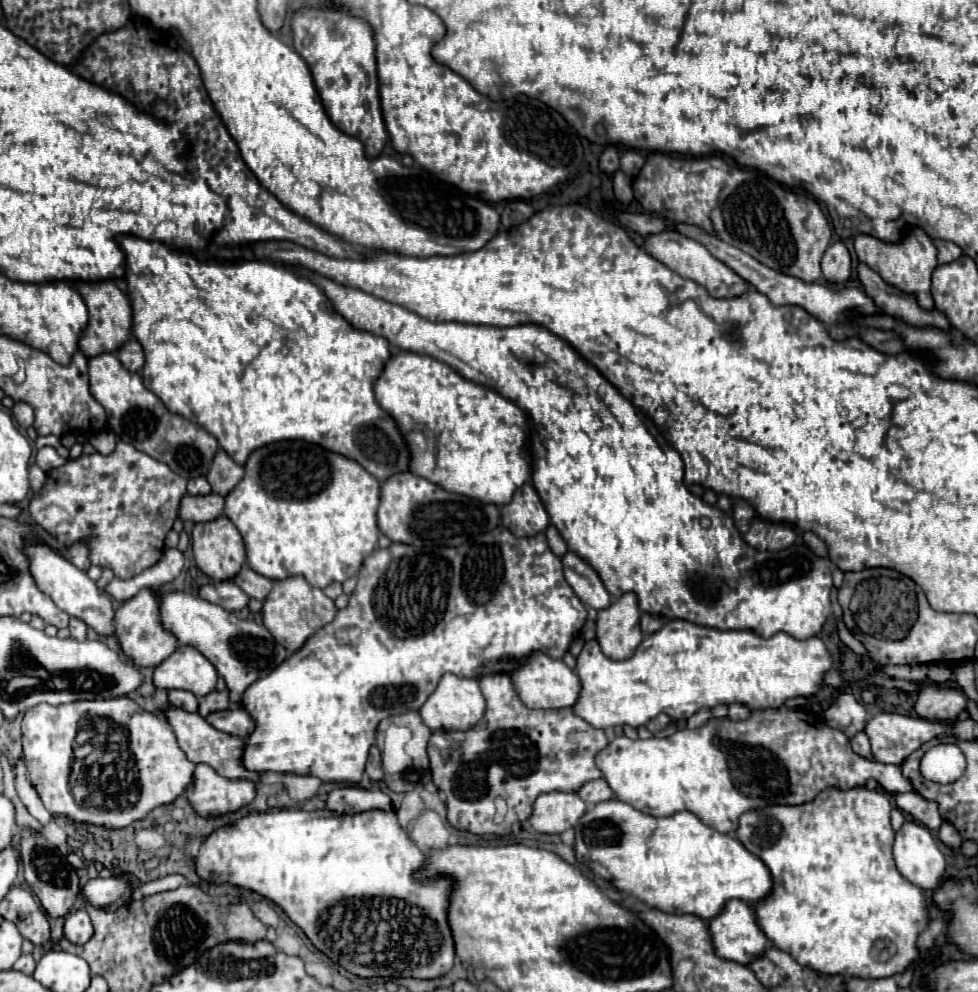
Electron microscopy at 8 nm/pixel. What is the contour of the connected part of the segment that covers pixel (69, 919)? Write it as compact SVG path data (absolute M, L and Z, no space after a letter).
M76 910L70 912L66 916L66 924L64 924L64 936L74 942L74 944L86 944L92 936L94 936L94 926L90 922L90 916L86 914L86 910Z

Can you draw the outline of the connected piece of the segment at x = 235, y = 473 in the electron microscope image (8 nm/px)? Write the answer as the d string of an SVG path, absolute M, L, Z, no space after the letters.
M218 450L206 478L208 478L214 494L226 496L242 480L242 474L244 474L244 468L240 464L236 464L224 450Z

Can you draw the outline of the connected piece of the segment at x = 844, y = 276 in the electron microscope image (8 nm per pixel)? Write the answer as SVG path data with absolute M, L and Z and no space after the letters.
M842 242L832 244L822 258L822 274L830 284L842 284L848 280L852 270L850 254Z

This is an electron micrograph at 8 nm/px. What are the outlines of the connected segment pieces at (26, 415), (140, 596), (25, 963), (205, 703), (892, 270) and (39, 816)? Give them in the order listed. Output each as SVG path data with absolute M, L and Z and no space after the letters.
M16 402L14 408L12 408L12 414L16 418L16 422L22 426L22 428L30 428L32 422L34 422L34 410L30 404L26 402Z
M144 588L134 598L124 602L116 610L114 622L116 638L120 642L122 652L130 656L136 666L158 666L178 648L178 640L174 638L174 634L170 634L160 622L160 594L152 588Z
M22 954L14 964L14 970L22 972L22 974L28 974L28 976L34 972L34 968L36 968L36 960L34 960L32 954Z
M210 692L210 694L206 694L206 696L202 696L200 700L200 708L198 708L198 714L200 716L208 716L208 714L212 714L212 712L218 712L218 710L226 710L228 706L230 706L230 702L228 702L228 694L224 694L224 692Z
M920 228L910 230L904 236L902 244L888 244L874 236L858 234L854 238L854 248L856 248L860 262L866 262L872 270L876 270L886 284L890 284L906 294L914 294L920 308L934 310L934 300L930 294L930 276L932 276L934 268L938 266L938 250L936 250L932 238L924 230L920 230Z
M16 758L16 762L14 762L14 774L16 774L16 792L18 792L20 800L22 800L22 804L28 808L28 812L36 820L40 820L40 824L48 824L52 820L52 816L48 814L48 810L44 808L38 792L30 784L28 774L26 774L26 766L24 766L22 758Z

